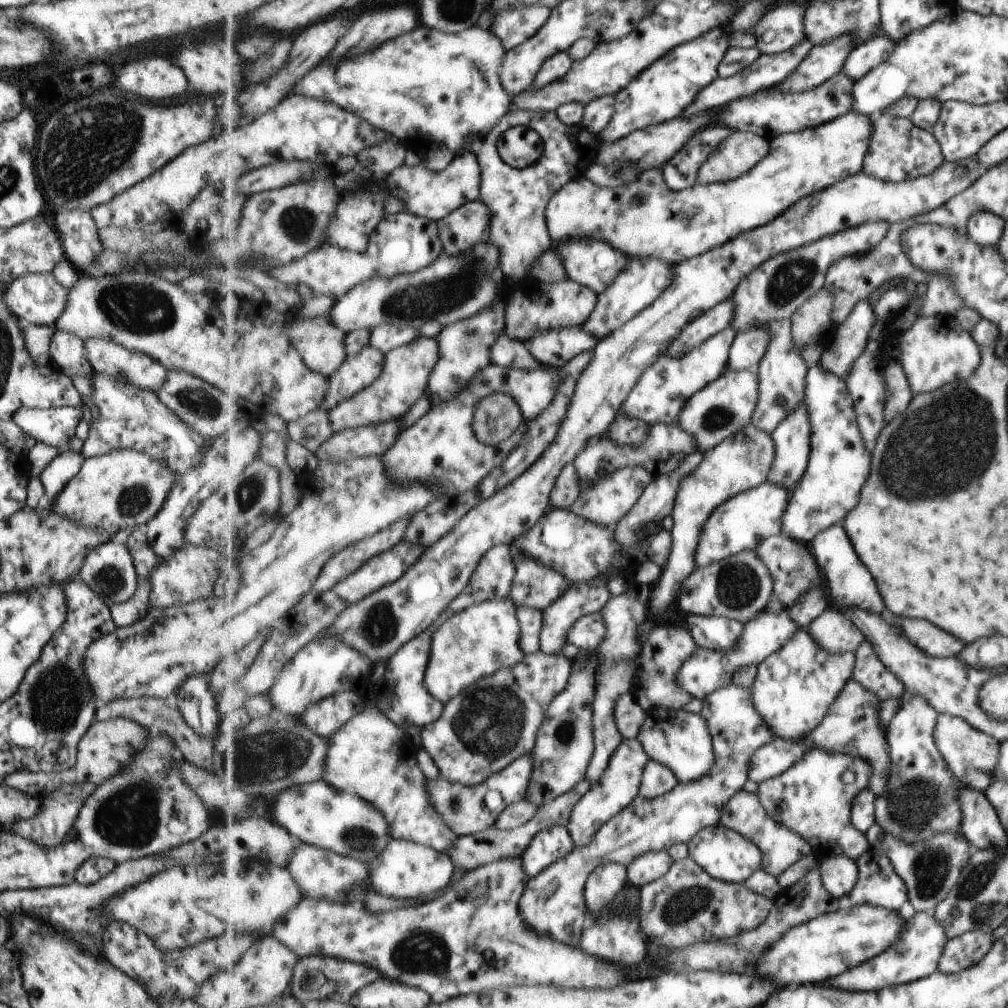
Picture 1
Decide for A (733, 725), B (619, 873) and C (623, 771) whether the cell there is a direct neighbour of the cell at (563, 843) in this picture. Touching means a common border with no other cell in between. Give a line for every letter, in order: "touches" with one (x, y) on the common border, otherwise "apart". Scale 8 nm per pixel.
A: touches (552, 864)
B: apart
C: touches (571, 837)

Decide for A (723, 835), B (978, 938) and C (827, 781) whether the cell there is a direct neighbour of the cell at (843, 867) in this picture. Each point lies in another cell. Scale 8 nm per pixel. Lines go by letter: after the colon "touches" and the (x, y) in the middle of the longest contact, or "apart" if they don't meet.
A: apart
B: apart
C: touches (840, 853)

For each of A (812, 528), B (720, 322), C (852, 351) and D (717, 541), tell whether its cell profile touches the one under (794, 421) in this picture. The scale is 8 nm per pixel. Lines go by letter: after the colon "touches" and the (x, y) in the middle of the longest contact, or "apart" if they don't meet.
A: touches (811, 444)
B: apart
C: apart
D: touches (780, 485)

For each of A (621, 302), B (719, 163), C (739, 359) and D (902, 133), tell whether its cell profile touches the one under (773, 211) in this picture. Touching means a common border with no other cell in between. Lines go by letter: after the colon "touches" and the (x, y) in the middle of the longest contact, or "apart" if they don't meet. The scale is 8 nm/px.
A: touches (652, 257)
B: touches (743, 173)
C: apart
D: touches (868, 144)

